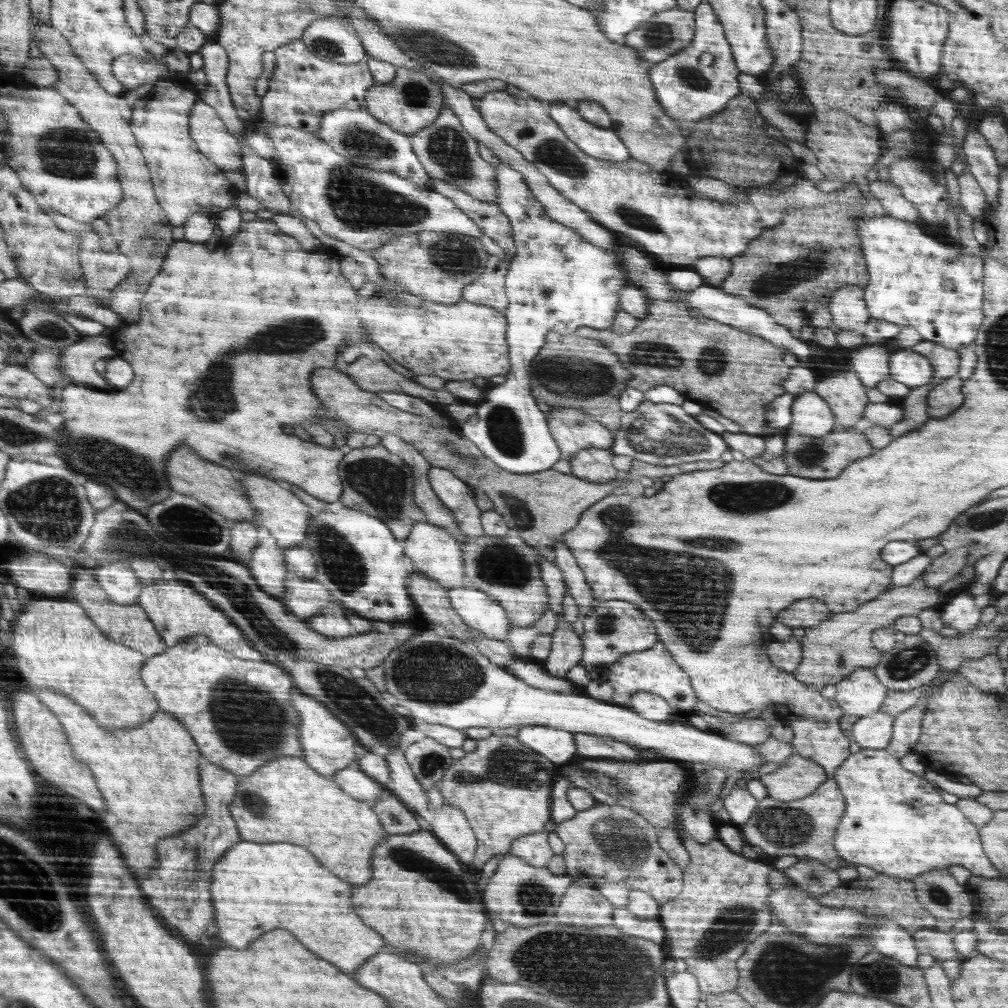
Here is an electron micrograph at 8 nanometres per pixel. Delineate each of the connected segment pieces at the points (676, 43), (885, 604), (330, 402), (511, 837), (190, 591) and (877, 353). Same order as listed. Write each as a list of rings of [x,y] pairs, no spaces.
[[[676,6],[674,9],[657,12],[652,18],[638,25],[636,30],[625,36],[624,44],[635,47],[639,51],[639,58],[642,58],[648,65],[666,61],[668,57],[675,56],[682,52],[694,40],[696,23],[694,11],[681,9]]]
[[[923,576],[914,579],[908,586],[893,587],[882,598],[868,601],[868,606],[860,606],[852,613],[834,614],[832,618],[805,629],[800,639],[802,660],[792,672],[793,677],[816,690],[822,690],[828,684],[840,682],[847,674],[858,668],[874,668],[880,661],[882,652],[872,646],[871,632],[887,627],[902,616],[918,616],[922,610],[940,606],[943,595],[940,586],[928,586]]]
[[[332,368],[316,370],[316,378],[312,378],[312,386],[316,386],[316,390],[312,392],[316,395],[316,399],[322,402],[321,406],[329,414],[335,414],[349,428],[374,436],[378,435],[381,439],[388,432],[395,434],[418,450],[431,468],[451,471],[470,487],[476,486],[476,490],[487,494],[494,503],[493,509],[506,521],[508,528],[517,530],[524,542],[534,547],[540,556],[552,562],[555,559],[553,546],[563,542],[564,534],[575,528],[583,512],[590,509],[595,502],[602,501],[604,497],[614,493],[615,489],[620,489],[621,485],[630,481],[632,477],[647,477],[656,480],[663,476],[674,477],[690,472],[716,470],[725,464],[721,458],[706,462],[678,463],[672,466],[647,464],[634,459],[626,480],[606,483],[586,481],[570,474],[560,474],[552,469],[540,474],[513,474],[494,464],[472,441],[458,431],[433,426],[426,417],[416,416],[390,406],[378,398],[376,392],[364,390],[355,382],[355,379],[342,371],[332,370]]]
[[[495,734],[480,739],[476,750],[466,753],[446,769],[439,784],[440,794],[444,805],[454,805],[464,811],[468,825],[476,835],[478,849],[473,856],[473,868],[482,869],[493,856],[509,854],[511,846],[521,837],[544,831],[544,824],[550,820],[550,788],[553,788],[556,774],[556,763],[552,764],[544,755],[524,746],[516,736]]]
[[[162,579],[156,584],[145,585],[139,604],[146,608],[148,615],[151,616],[170,647],[182,644],[187,641],[187,638],[203,634],[210,636],[218,646],[224,646],[226,650],[232,651],[232,654],[240,654],[241,659],[258,662],[266,660],[259,650],[248,646],[250,641],[242,636],[242,631],[238,626],[232,624],[233,620],[226,612],[216,610],[212,600],[208,604],[208,598],[204,594],[194,590],[192,586],[186,586],[184,582]]]
[[[885,342],[868,343],[852,349],[847,363],[866,388],[874,389],[890,378],[890,359],[891,353]]]

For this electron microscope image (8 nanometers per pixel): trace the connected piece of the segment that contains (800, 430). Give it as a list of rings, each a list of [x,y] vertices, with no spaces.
[[[802,392],[796,395],[791,408],[792,422],[787,432],[814,438],[826,437],[837,426],[831,407],[818,394]]]

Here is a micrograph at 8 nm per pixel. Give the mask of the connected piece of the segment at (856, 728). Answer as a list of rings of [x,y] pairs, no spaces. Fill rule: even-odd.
[[[879,710],[868,716],[859,717],[848,735],[861,748],[886,749],[891,741],[895,717]]]

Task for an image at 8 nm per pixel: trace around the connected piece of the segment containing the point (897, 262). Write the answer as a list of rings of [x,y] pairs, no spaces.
[[[888,216],[860,217],[859,234],[870,282],[863,290],[866,295],[870,318],[898,324],[900,328],[914,328],[922,340],[939,343],[940,346],[958,350],[976,340],[976,334],[984,318],[982,308],[982,260],[980,256],[968,256],[963,245],[954,242],[938,242],[918,228],[919,222],[908,222]]]

